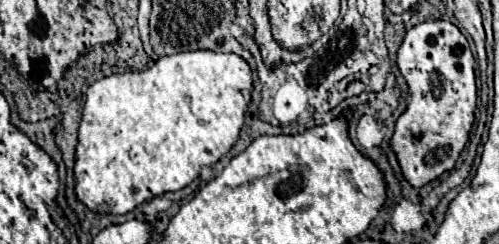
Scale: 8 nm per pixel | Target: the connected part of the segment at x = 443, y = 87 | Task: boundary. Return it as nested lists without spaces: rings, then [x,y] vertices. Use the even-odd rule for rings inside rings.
[[[426,21],[406,33],[396,65],[408,85],[410,99],[406,111],[396,119],[390,149],[398,159],[402,177],[418,189],[450,171],[468,141],[476,109],[474,57],[456,25]]]

